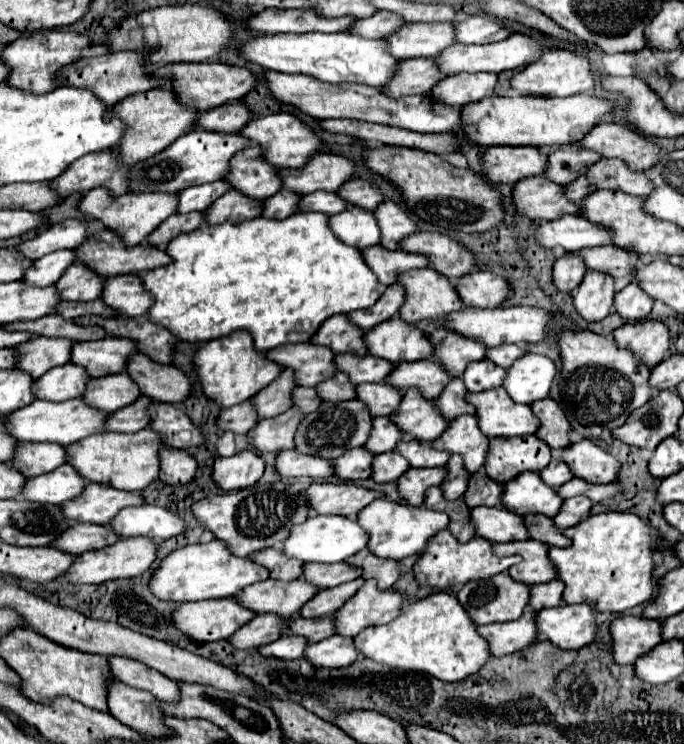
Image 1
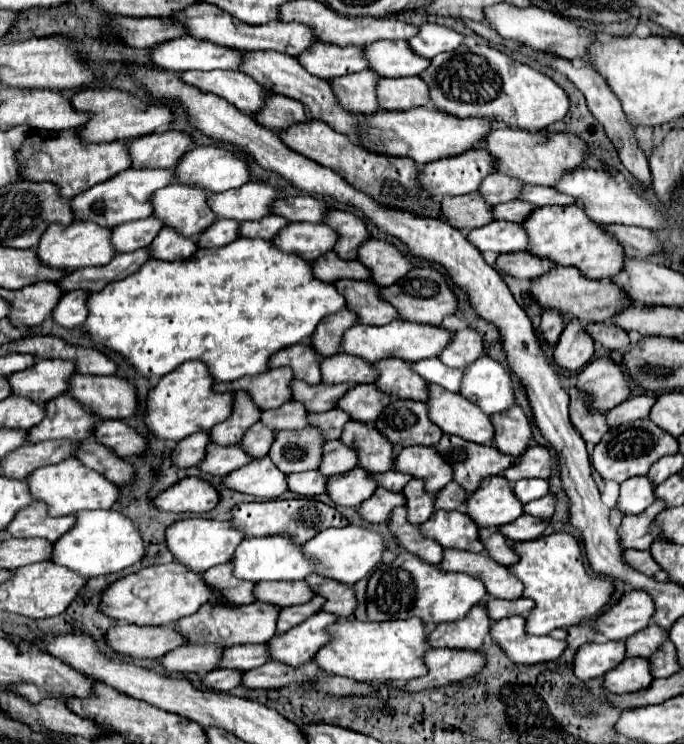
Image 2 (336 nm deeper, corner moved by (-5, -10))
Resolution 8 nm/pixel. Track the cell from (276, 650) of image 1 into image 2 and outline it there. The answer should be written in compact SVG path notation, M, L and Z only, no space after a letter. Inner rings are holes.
M211 670L211 672L203 674L201 686L217 690L217 692L227 692L227 690L239 686L239 678L241 678L239 670Z

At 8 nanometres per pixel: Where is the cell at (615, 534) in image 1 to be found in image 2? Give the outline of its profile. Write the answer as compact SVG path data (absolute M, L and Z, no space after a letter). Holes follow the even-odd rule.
M553 532L527 542L513 542L511 550L515 550L519 556L519 562L511 564L509 570L523 582L521 596L535 602L535 608L525 618L527 634L543 636L555 628L581 624L583 620L591 620L607 608L613 594L613 582L599 574L591 574L591 570L585 568L581 544L575 536Z

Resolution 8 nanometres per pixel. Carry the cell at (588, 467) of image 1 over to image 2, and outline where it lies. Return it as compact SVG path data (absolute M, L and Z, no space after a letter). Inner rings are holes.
M531 444L523 452L523 456L519 456L519 462L503 472L503 478L507 478L511 484L515 484L521 478L547 480L551 476L551 468L553 468L553 454L543 446Z

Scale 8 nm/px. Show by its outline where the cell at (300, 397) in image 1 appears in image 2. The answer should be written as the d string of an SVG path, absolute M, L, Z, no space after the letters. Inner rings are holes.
M257 422L243 434L239 446L251 458L263 458L269 452L269 446L271 446L273 438L275 438L275 432L267 430L265 426L261 426L261 422Z

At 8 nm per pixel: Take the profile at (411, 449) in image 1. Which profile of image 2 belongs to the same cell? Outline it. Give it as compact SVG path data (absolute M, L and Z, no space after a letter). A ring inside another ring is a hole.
M389 470L389 472L383 472L383 474L373 474L373 480L381 486L381 488L387 488L391 492L399 492L403 490L403 486L411 480L407 474L401 474L397 470Z

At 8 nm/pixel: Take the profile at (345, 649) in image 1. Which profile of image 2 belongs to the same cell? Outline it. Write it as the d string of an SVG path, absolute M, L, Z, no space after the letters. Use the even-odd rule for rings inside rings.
M267 662L259 668L247 670L241 674L241 686L255 690L255 688L283 688L289 684L305 684L315 678L321 670L315 662L307 662L305 666L293 668L279 662Z

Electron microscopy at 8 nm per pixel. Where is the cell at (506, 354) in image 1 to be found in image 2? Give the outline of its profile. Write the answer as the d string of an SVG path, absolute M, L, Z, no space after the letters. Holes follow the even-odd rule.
M465 326L465 328L457 328L451 334L451 342L443 348L443 352L437 356L445 366L451 368L463 368L467 366L467 362L473 362L475 358L481 358L483 352L483 340L481 336Z

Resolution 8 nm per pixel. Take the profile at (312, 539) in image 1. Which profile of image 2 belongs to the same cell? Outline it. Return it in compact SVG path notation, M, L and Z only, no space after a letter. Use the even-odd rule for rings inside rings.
M267 536L267 538L245 538L235 548L231 558L233 576L239 580L303 580L307 574L313 574L311 560L303 554L301 546L285 536Z

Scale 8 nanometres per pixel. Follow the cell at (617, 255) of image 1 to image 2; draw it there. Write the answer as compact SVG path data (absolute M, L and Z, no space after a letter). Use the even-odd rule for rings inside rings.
M509 252L509 254L499 254L495 266L507 276L533 280L539 274L545 274L547 270L551 270L553 262L547 262L543 258L535 258L527 252Z

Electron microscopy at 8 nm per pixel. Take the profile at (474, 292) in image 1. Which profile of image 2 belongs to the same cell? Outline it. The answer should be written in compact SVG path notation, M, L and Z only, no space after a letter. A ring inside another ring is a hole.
M425 266L425 268L413 268L411 272L407 272L407 276L403 276L399 282L381 288L379 290L379 298L389 302L397 312L401 320L407 322L417 322L417 324L433 324L433 326L441 326L443 316L453 314L457 310L457 298L453 294L453 286L451 282L435 268Z

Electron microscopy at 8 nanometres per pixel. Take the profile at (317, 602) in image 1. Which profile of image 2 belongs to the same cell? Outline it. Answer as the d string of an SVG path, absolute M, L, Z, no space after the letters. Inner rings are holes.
M313 596L313 598L311 598L309 602L305 602L305 604L281 608L281 610L279 610L279 618L277 618L277 632L283 634L283 632L291 630L293 626L301 624L303 620L307 620L309 616L313 616L315 612L319 612L321 606L323 606L323 598Z

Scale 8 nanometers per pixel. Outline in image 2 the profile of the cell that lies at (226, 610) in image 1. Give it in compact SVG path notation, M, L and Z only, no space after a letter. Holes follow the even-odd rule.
M115 624L105 634L107 644L117 654L129 658L161 658L169 650L185 644L181 634L175 634L171 626L135 626L135 624Z

